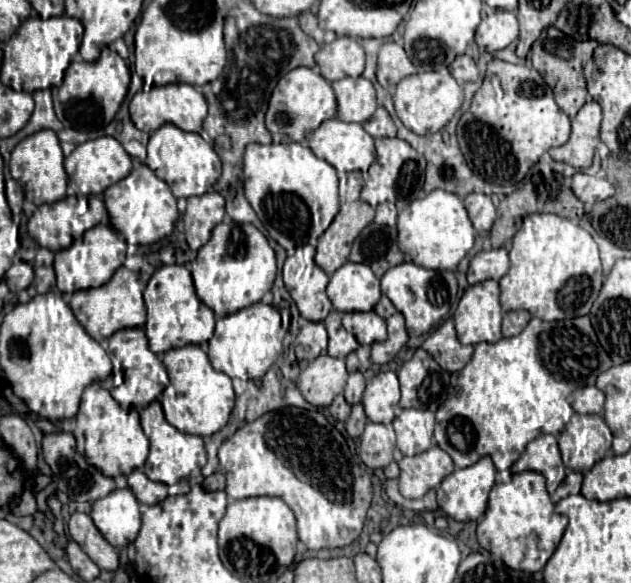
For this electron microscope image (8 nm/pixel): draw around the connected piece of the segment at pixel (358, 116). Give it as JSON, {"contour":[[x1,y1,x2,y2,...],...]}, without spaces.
{"contour":[[345,77,341,81,335,81,333,89,337,95,337,105,339,105,337,117,341,121,365,123,375,113,377,109,375,87,369,79]]}

